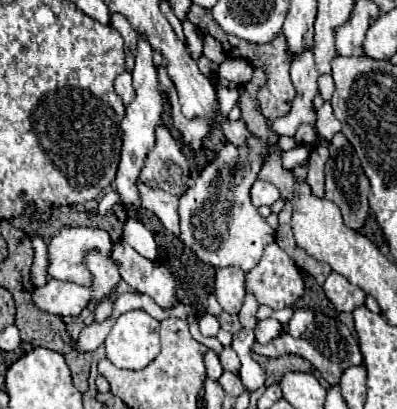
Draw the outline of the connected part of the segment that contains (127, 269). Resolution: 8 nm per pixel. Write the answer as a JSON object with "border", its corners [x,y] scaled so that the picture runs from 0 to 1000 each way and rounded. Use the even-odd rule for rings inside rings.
{"border":[[[307,587],[287,597],[282,631],[302,645],[307,685],[343,714],[373,719],[413,758],[443,743],[443,680],[423,655],[368,636]]]}

